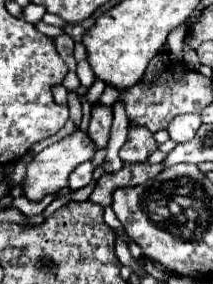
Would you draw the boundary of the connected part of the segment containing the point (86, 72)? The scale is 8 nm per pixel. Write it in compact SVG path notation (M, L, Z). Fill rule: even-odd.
M87 60L77 62L76 74L81 85L84 85L87 89L89 89L91 84L96 80L96 76Z

